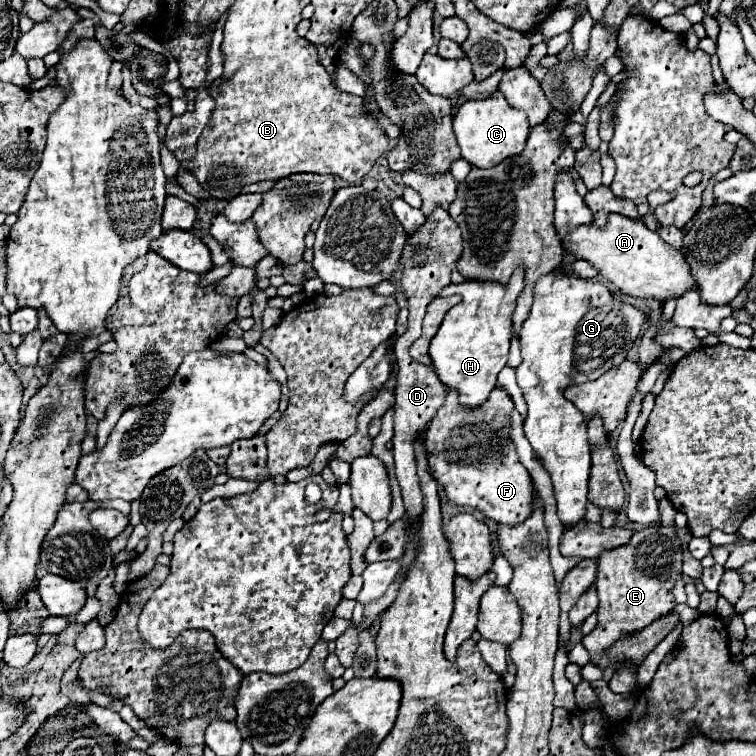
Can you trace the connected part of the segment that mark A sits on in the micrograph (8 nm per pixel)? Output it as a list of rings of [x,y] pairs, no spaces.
[[[610,215],[604,229],[596,225],[584,225],[574,229],[564,239],[564,249],[574,253],[578,259],[592,263],[600,275],[614,283],[622,293],[632,297],[646,297],[666,303],[672,297],[682,297],[684,293],[696,289],[696,281],[690,273],[686,257],[664,243],[656,231],[650,231],[642,221],[634,221],[622,215]]]

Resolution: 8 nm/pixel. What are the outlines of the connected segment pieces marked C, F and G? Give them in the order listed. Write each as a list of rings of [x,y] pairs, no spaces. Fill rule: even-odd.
[[[496,91],[488,99],[462,103],[454,115],[454,133],[462,149],[462,157],[472,167],[490,169],[502,163],[506,157],[514,157],[524,149],[526,139],[530,135],[530,125],[528,125],[526,113],[510,107],[504,95]]]
[[[496,387],[490,399],[472,413],[460,409],[458,393],[448,391],[424,437],[428,471],[446,489],[448,501],[474,507],[488,519],[504,525],[522,523],[530,515],[534,501],[532,477],[518,461],[516,447],[510,439],[512,409],[512,399],[500,387]]]
[[[546,273],[534,285],[534,305],[530,317],[524,321],[520,331],[520,349],[522,363],[516,369],[518,387],[524,393],[528,403],[528,417],[524,421],[524,433],[532,445],[532,449],[542,457],[544,469],[550,473],[554,483],[554,495],[558,501],[558,517],[564,525],[576,525],[588,505],[588,469],[590,469],[590,449],[586,437],[586,417],[564,397],[564,389],[568,385],[578,385],[592,381],[594,375],[602,375],[612,367],[620,365],[626,359],[628,349],[634,345],[638,335],[642,333],[648,315],[618,299],[604,283],[576,277],[574,273]]]

